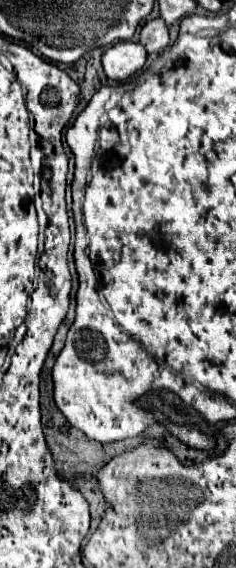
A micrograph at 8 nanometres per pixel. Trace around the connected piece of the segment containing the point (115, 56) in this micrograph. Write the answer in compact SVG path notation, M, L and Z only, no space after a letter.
M122 41L112 45L102 55L102 67L108 79L126 81L146 63L146 51L136 41Z

